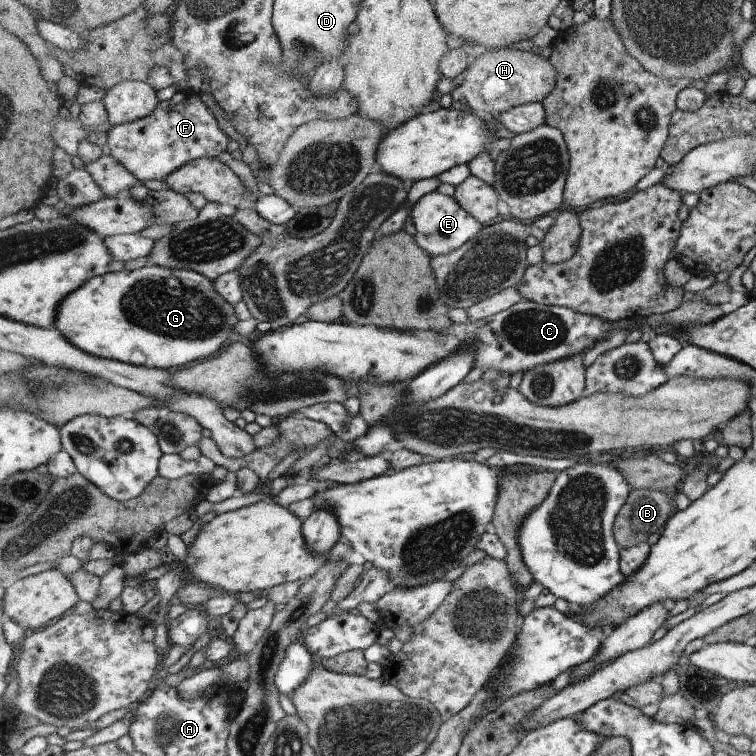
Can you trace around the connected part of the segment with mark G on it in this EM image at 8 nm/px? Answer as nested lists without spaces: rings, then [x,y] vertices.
[[[148,262],[143,268],[132,272],[109,272],[89,280],[83,288],[79,288],[79,292],[67,296],[65,304],[59,308],[61,312],[57,314],[54,328],[63,334],[65,340],[73,342],[73,346],[77,344],[77,348],[99,358],[169,371],[182,369],[217,356],[233,337],[239,337],[235,324],[239,324],[242,318],[237,318],[233,302],[227,302],[217,292],[213,282],[215,280],[195,270],[165,268],[155,262]]]

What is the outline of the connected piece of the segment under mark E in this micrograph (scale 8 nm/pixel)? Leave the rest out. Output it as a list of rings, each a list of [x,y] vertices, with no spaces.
[[[435,192],[422,196],[412,208],[410,214],[416,227],[415,238],[418,246],[430,257],[449,254],[463,244],[469,244],[469,240],[477,238],[477,234],[485,228],[477,218],[469,214],[468,210],[457,203],[451,196],[445,196],[441,192]]]

